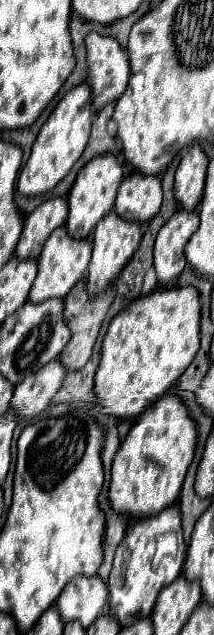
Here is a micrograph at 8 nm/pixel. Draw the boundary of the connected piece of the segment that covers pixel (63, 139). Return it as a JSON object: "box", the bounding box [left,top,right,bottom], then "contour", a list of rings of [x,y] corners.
{"box":[17,83,93,197],"contour":[[[81,83],[65,93],[65,97],[57,103],[53,113],[41,127],[37,141],[33,145],[31,157],[19,175],[19,181],[17,181],[19,193],[31,197],[31,195],[41,195],[51,191],[81,157],[91,135],[91,121],[93,121],[91,89],[87,83]]]}

